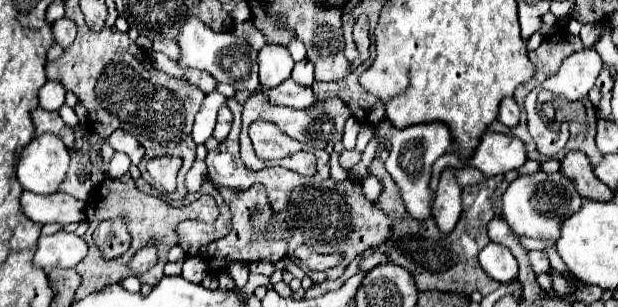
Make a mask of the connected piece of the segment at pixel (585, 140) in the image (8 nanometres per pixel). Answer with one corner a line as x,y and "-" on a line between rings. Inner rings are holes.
543,89
538,94
538,113
541,112
541,106
549,101
556,107
558,117
566,120
570,127
570,137
568,143
566,143
566,147
564,147
564,153
558,153
556,159
562,159
568,151
582,151
582,153
586,153
590,157
590,165
596,167
602,161
602,153
598,153
598,149
594,145
596,123
594,125
588,123
586,107
582,105
582,101
571,102
562,97
555,97

